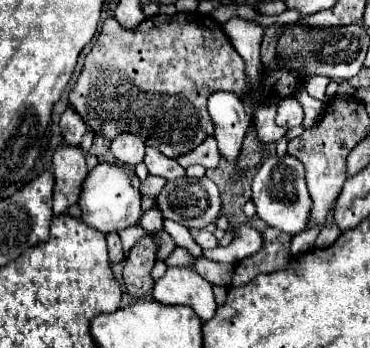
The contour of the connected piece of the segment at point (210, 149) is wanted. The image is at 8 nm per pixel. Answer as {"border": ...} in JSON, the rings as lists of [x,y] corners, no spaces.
{"border":[[[209,137],[199,147],[195,147],[191,153],[177,157],[177,163],[181,167],[185,167],[185,169],[191,167],[191,165],[195,165],[195,163],[197,165],[203,165],[207,169],[215,169],[217,163],[219,163],[219,159],[221,159],[221,155],[217,151],[217,143],[215,143],[213,137]]]}

